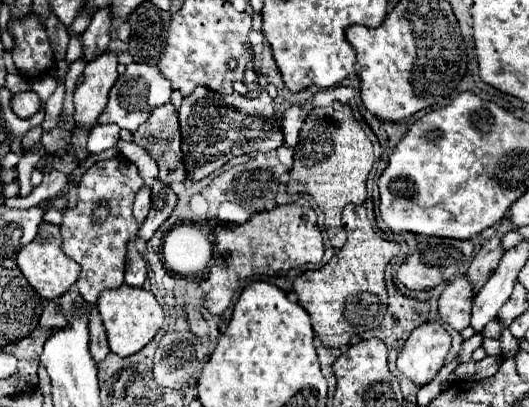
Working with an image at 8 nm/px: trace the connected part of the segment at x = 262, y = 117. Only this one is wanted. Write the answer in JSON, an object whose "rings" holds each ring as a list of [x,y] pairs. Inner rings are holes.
{"rings":[[[196,87],[178,109],[182,151],[186,171],[194,179],[202,179],[220,169],[236,155],[250,151],[272,151],[282,145],[282,127],[274,113],[274,103],[266,91],[258,99],[248,99],[240,93],[222,95],[208,87]]]}

